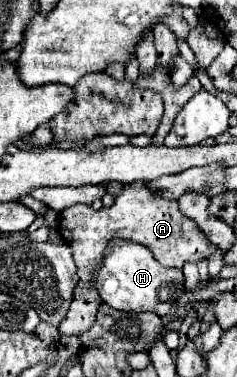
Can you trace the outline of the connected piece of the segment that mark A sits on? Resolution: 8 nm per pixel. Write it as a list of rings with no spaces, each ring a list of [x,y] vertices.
[[[144,183],[126,185],[124,191],[116,197],[114,205],[102,207],[100,211],[94,211],[90,205],[68,207],[66,211],[62,211],[60,221],[62,221],[58,225],[60,235],[70,245],[80,275],[80,283],[74,291],[74,301],[70,305],[70,311],[64,317],[64,321],[58,325],[60,335],[82,335],[82,331],[88,331],[94,325],[94,315],[98,313],[102,301],[98,291],[94,291],[92,281],[94,281],[94,273],[100,267],[102,253],[112,239],[138,241],[140,245],[152,251],[154,259],[174,269],[182,269],[184,263],[188,261],[198,263],[202,259],[208,259],[216,251],[214,243],[210,243],[206,235],[198,231],[198,225],[194,225],[186,215],[182,215],[176,201],[166,201],[156,197],[154,193],[150,193],[150,189]]]

